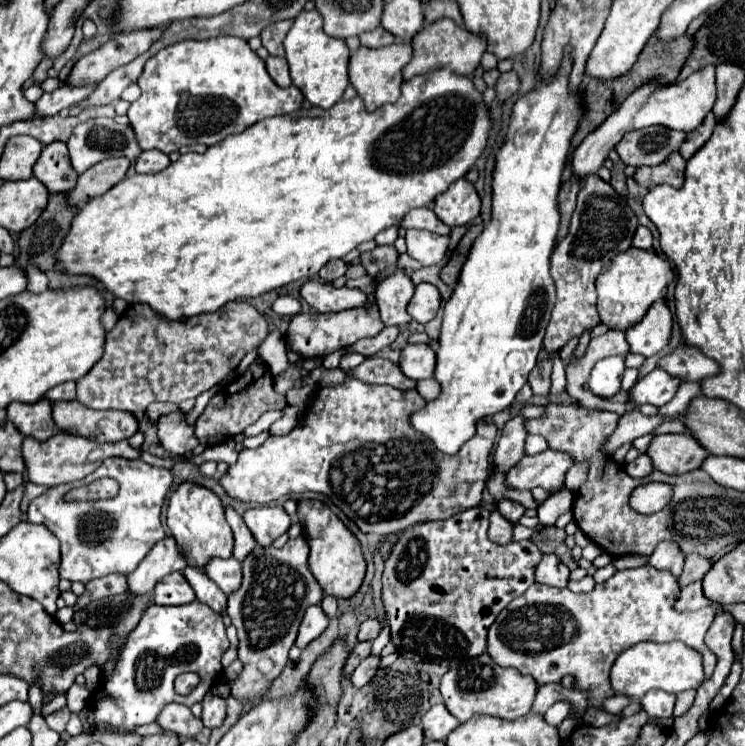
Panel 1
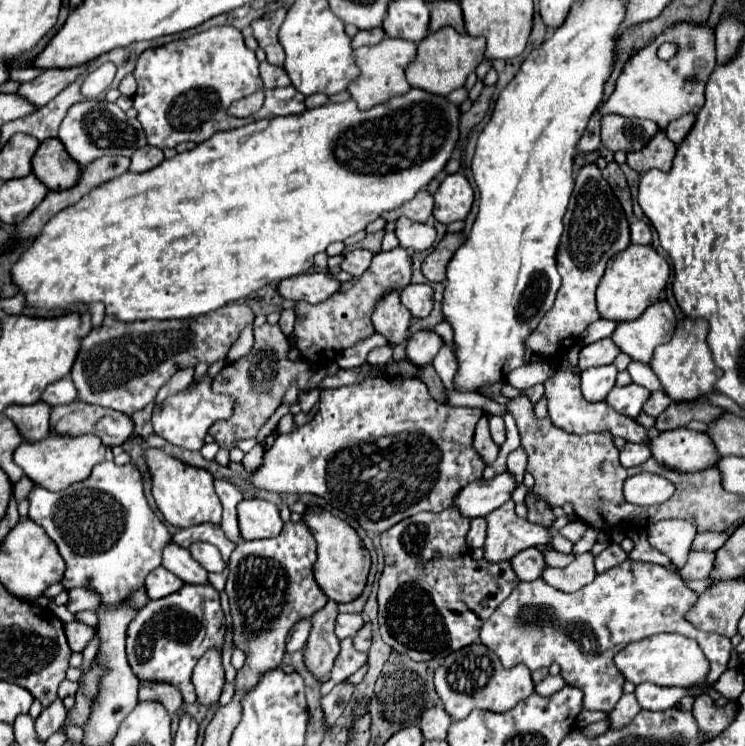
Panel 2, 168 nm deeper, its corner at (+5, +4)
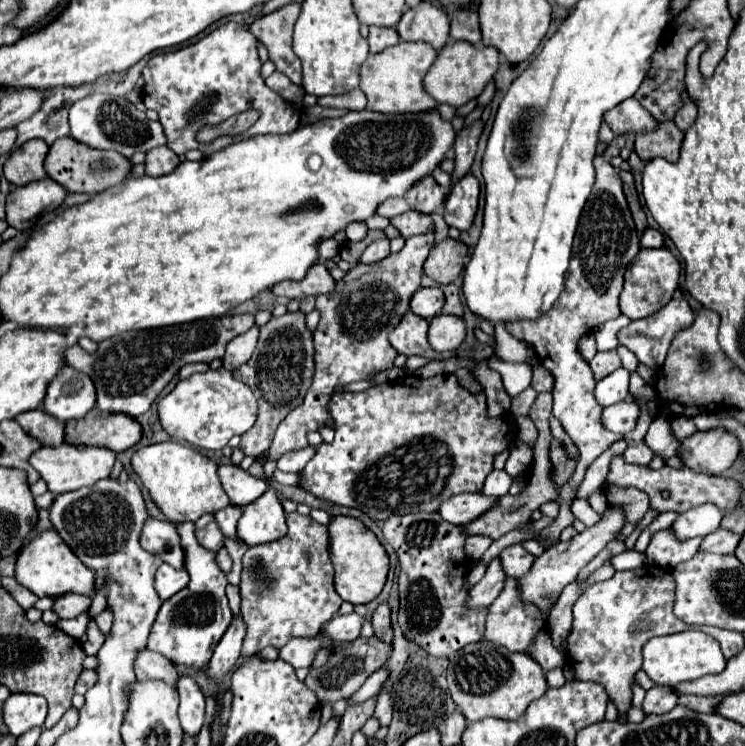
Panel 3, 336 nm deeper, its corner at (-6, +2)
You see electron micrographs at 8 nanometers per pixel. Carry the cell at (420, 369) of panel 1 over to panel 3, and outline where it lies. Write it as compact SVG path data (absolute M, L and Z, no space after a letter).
M439 313L429 323L429 343L435 351L457 351L465 339L465 321L457 315Z

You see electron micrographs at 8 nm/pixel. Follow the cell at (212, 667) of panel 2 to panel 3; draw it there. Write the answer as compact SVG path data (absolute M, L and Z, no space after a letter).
M233 615L231 627L227 627L227 635L221 637L221 641L215 647L215 653L211 657L209 673L217 679L221 679L227 671L233 671L237 665L237 659L241 655L241 643L245 637L247 625L241 615Z

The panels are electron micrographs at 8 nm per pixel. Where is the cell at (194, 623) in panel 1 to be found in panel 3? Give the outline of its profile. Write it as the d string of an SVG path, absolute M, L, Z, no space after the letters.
M177 523L177 533L185 551L185 571L189 573L191 581L187 583L187 587L183 587L183 591L179 591L179 595L163 601L153 623L147 649L165 655L173 663L203 667L209 663L213 647L219 643L233 617L225 595L227 577L215 561L217 553L207 551L203 545L199 545L195 537L195 523Z

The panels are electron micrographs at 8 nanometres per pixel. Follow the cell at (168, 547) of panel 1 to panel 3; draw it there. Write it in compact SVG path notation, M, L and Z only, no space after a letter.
M227 505L223 511L215 513L215 519L217 519L225 537L239 539L237 537L237 521L239 521L241 513L243 513L243 507L231 507L231 505Z

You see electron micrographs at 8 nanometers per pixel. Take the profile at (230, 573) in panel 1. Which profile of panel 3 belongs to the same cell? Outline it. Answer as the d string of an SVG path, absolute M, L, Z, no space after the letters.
M201 515L197 521L195 521L195 533L197 533L197 539L203 547L211 549L211 551L219 551L223 547L223 533L219 531L219 525L215 523L215 515Z

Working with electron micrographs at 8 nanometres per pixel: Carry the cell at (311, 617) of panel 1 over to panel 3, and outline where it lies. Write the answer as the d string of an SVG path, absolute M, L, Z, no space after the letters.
M317 637L311 639L291 639L279 653L279 657L293 665L295 669L299 667L311 667L311 661L315 659L315 653L319 651L321 641Z

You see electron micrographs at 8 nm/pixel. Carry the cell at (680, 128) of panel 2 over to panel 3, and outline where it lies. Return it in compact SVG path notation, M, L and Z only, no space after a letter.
M683 99L683 107L677 111L677 115L675 115L675 125L681 129L681 131L687 131L691 125L693 125L693 121L695 121L695 117L697 117L697 107L695 107L695 103L691 101L691 99Z

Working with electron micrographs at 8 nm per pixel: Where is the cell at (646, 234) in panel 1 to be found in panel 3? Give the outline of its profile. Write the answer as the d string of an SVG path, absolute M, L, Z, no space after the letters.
M645 229L641 237L643 247L663 247L663 235L657 229Z

